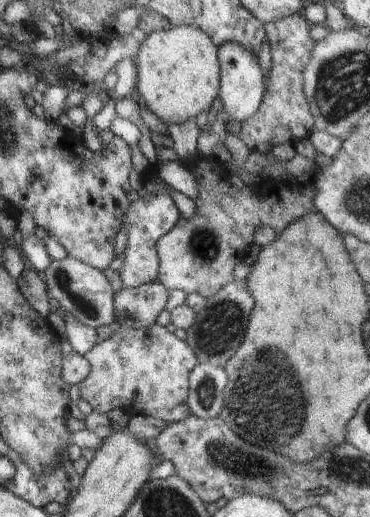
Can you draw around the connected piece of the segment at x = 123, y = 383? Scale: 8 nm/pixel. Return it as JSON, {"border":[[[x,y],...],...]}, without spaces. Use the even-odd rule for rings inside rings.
{"border":[[[156,322],[143,329],[115,327],[107,340],[96,344],[84,357],[90,364],[90,371],[87,378],[78,384],[79,394],[85,402],[91,404],[95,412],[107,415],[109,410],[121,408],[129,416],[144,414],[166,423],[176,423],[190,415],[188,378],[198,360],[186,341],[179,339],[167,328]]]}

